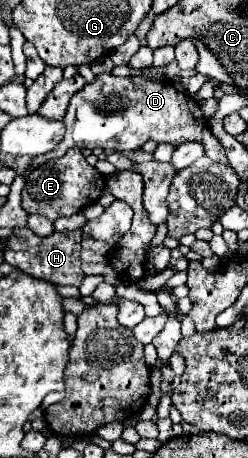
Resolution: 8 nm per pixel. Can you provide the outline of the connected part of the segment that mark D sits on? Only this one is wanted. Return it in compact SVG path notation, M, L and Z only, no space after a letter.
M101 73L95 77L95 81L87 83L79 93L75 93L71 97L67 115L63 119L67 131L63 141L51 151L45 153L43 157L35 157L33 159L33 167L41 165L49 159L59 159L65 155L67 149L71 147L79 147L79 149L95 149L101 147L105 151L137 151L141 149L141 145L149 139L157 141L157 143L169 143L169 145L181 145L187 141L199 141L205 149L205 155L211 157L213 161L221 161L227 163L227 153L223 149L223 145L219 143L219 139L211 133L207 119L203 115L203 111L199 109L199 105L185 93L177 91L175 85L171 81L159 81L159 79L149 79L145 75L135 75L135 77L117 77L113 73Z

